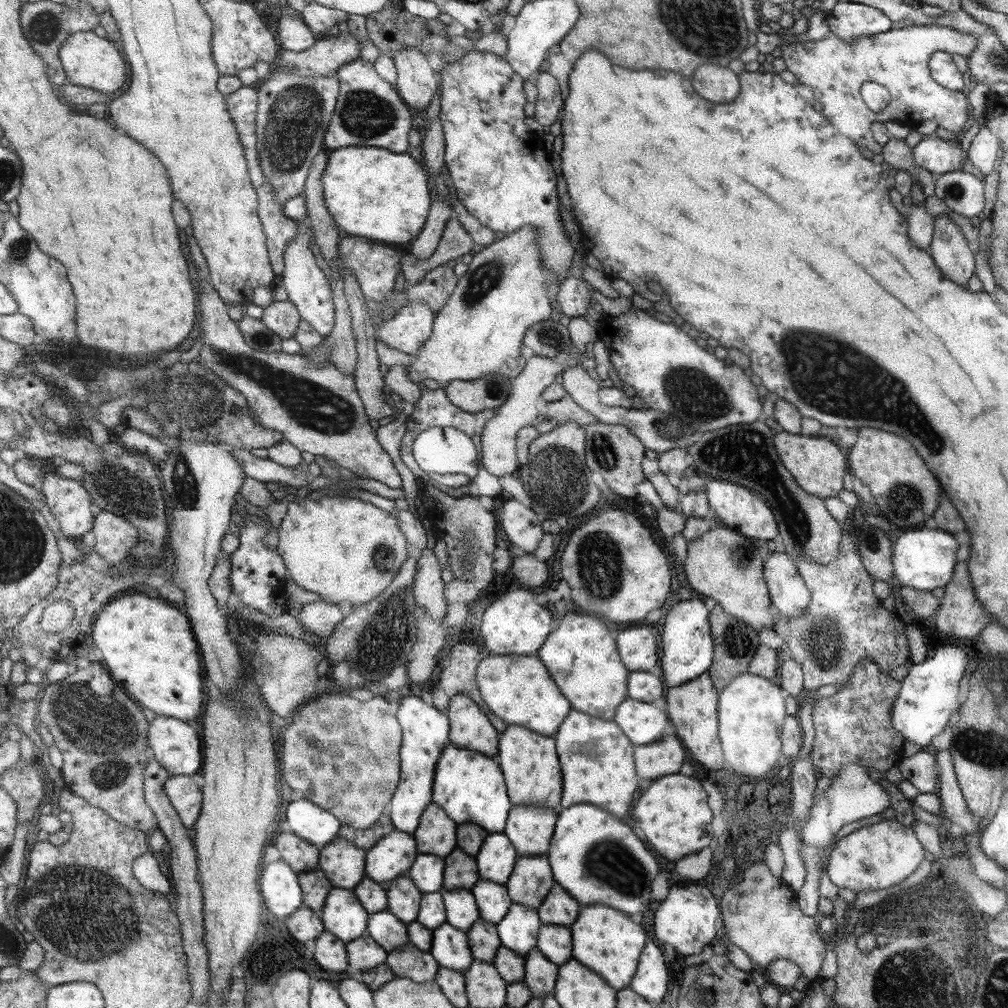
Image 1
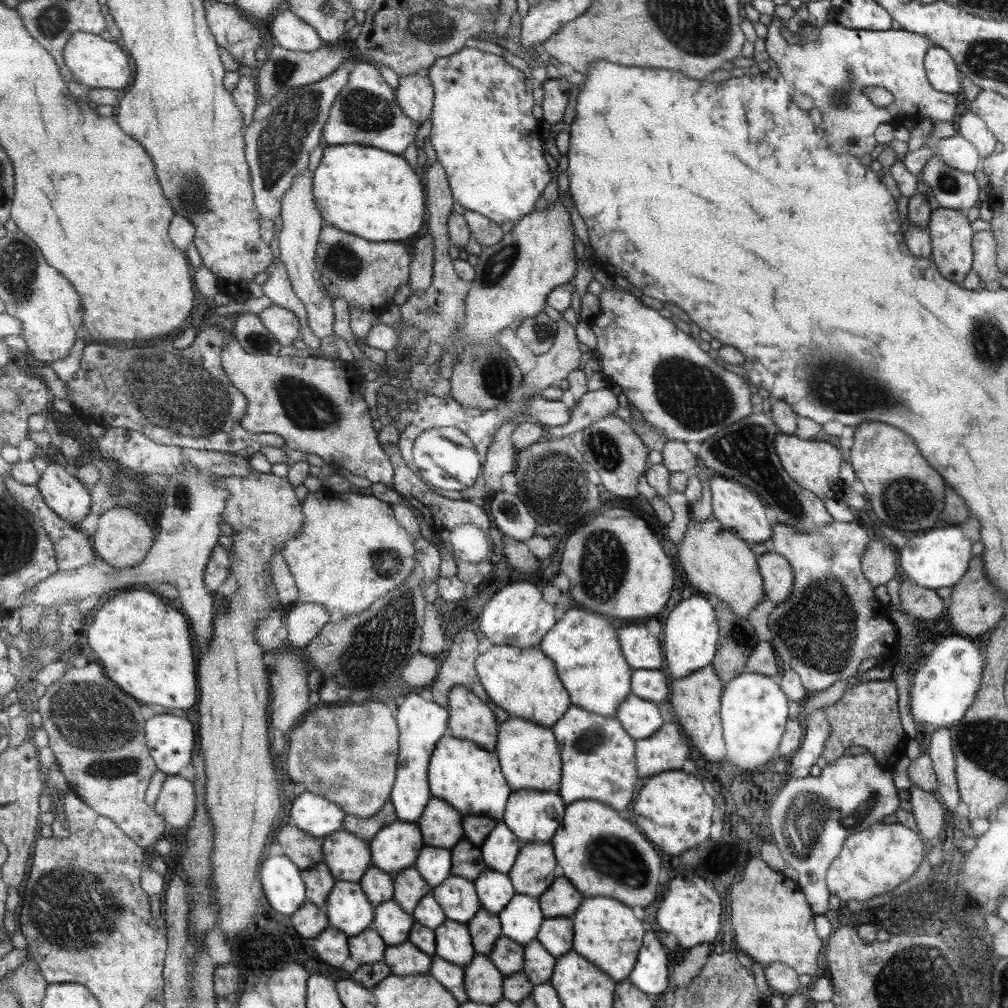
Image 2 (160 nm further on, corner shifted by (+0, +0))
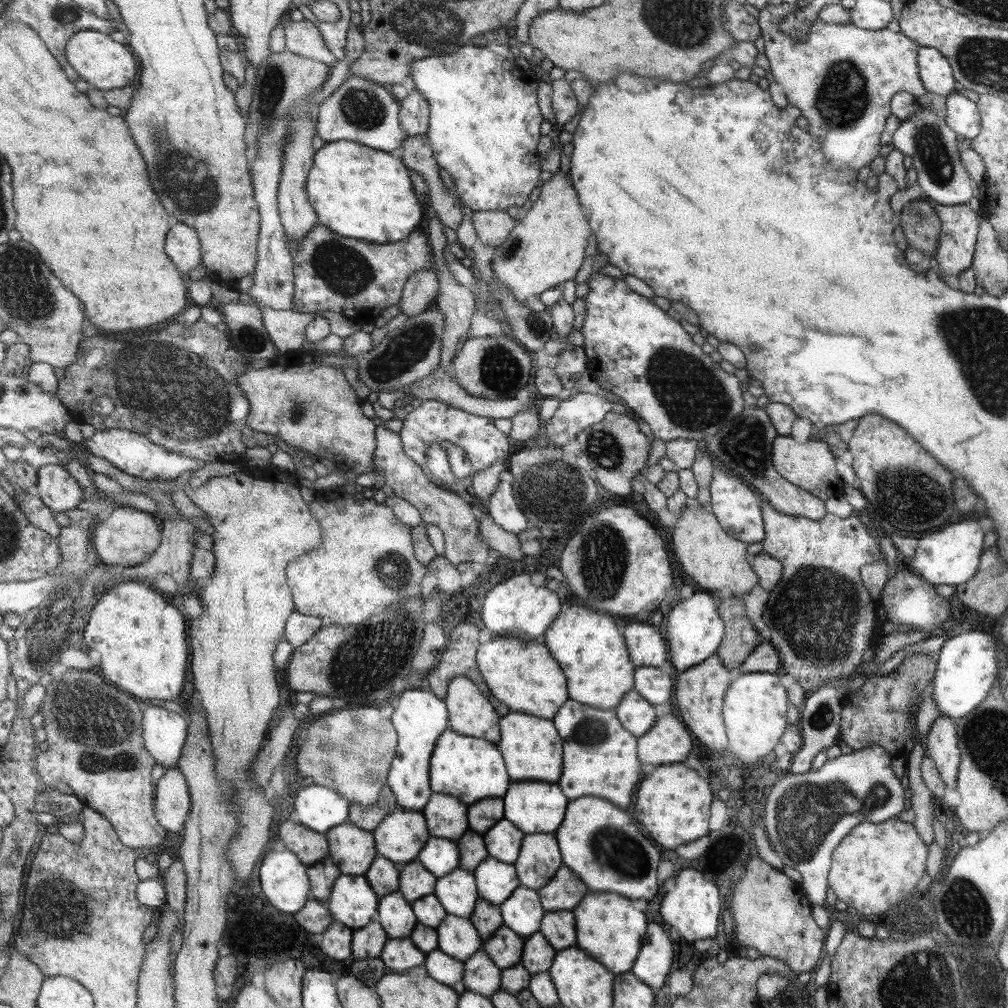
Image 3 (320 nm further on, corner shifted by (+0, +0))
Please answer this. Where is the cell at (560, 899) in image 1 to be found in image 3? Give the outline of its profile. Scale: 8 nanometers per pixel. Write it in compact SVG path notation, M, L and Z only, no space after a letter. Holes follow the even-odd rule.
M566 866L559 867L550 879L537 891L545 911L571 911L587 892L586 884Z

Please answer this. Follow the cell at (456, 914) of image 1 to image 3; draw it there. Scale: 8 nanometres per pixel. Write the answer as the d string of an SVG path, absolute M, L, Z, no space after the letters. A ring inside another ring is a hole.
M461 866L456 868L438 880L436 895L448 914L470 918L480 899L475 873Z

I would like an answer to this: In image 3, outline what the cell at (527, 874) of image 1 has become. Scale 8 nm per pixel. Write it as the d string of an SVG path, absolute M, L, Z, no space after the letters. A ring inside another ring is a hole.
M554 833L525 835L513 865L519 876L519 886L536 891L543 888L562 866L561 852Z

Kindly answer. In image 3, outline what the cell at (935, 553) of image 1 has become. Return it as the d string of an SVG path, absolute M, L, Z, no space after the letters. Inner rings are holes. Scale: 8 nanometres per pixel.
M975 519L953 523L927 536L918 539L915 554L911 557L911 568L917 576L929 584L957 585L967 583L978 570L981 559L981 544L983 544L983 530Z

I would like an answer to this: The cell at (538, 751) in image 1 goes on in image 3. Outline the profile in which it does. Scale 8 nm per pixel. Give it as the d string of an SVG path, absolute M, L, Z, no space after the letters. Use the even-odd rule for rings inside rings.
M507 711L499 720L498 749L505 760L511 782L543 781L557 782L562 769L562 745L553 720L531 716L527 713Z

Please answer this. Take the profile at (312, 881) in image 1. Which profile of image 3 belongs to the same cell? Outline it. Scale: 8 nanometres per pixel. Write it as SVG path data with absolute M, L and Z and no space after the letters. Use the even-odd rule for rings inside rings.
M327 856L316 865L308 867L308 873L313 898L327 903L338 878L342 875L339 865L335 864L331 856Z

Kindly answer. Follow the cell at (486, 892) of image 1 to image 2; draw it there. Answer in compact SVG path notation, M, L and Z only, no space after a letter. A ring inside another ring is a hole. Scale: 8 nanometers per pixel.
M487 868L474 884L482 900L482 906L497 914L516 893L507 873Z

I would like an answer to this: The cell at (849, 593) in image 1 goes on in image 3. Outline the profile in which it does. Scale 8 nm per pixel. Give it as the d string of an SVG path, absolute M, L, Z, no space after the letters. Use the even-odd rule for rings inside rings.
M765 498L760 503L766 527L761 552L782 564L782 576L768 592L769 598L761 620L769 628L769 644L778 652L780 673L799 683L809 693L837 676L851 673L853 666L859 664L863 650L869 644L875 646L883 638L879 638L879 632L873 632L877 620L873 618L873 610L877 602L871 598L862 580L859 580L859 568L877 562L881 550L877 542L869 538L865 526L853 515L843 518L826 513L822 519L809 520L807 517L777 512Z

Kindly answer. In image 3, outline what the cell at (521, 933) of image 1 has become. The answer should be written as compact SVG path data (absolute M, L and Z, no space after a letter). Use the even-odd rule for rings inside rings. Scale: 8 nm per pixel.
M525 886L515 888L509 900L504 900L498 907L501 909L502 924L523 940L538 930L545 914L537 891Z

